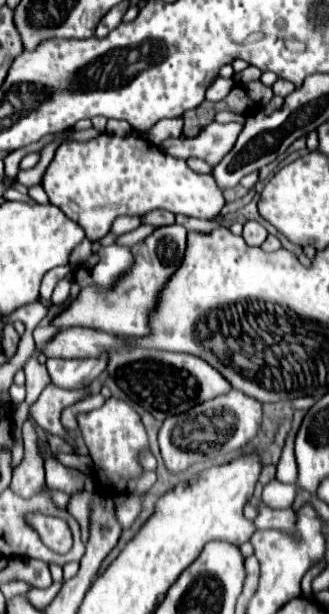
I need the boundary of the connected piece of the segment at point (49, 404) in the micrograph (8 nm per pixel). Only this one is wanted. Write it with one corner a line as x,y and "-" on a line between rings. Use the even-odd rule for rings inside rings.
50,384
40,394
40,398
36,400
36,404
30,406
30,416
32,416
32,420
42,430
46,430
48,434
60,436
62,440
66,440
66,442
72,445
73,450
75,450
75,441
68,436
68,432
60,424
60,412
66,406
70,406
74,402
80,402
86,396
90,396
90,386
78,388
78,390
64,390
64,388
58,388
58,386

